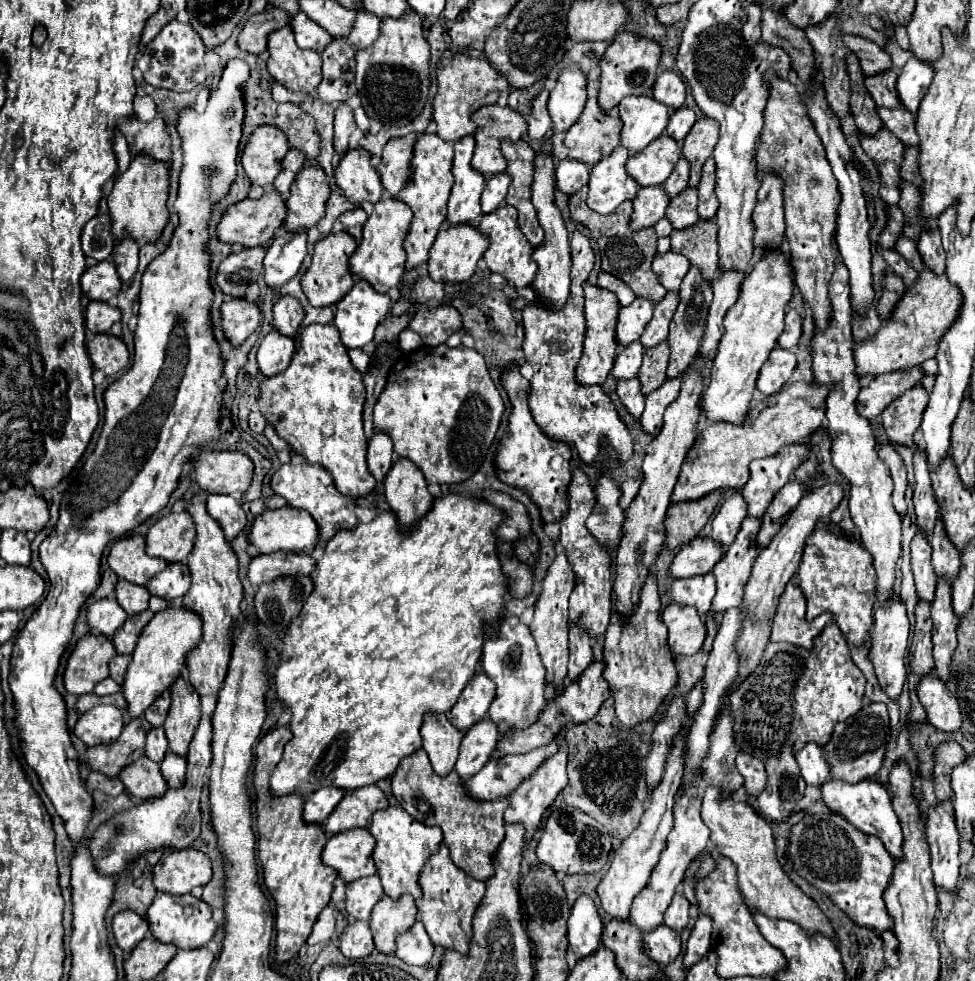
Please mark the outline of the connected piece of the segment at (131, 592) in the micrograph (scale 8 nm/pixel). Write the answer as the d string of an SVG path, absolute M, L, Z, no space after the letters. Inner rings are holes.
M118 580L116 582L116 602L132 616L132 614L140 614L142 610L148 608L148 600L150 594L144 586L132 584L128 580Z

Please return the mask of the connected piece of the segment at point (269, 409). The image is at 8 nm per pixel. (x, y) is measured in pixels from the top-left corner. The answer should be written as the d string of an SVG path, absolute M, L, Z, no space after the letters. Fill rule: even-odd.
M308 324L300 332L300 346L296 348L290 366L272 376L266 378L260 386L258 394L258 410L266 418L268 424L274 424L276 434L290 444L296 454L304 456L310 464L318 462L322 464L336 482L336 488L346 496L366 496L374 490L376 480L368 472L366 466L366 448L368 442L364 438L362 430L362 406L366 400L362 374L352 366L348 358L348 350L340 342L338 330L334 324Z

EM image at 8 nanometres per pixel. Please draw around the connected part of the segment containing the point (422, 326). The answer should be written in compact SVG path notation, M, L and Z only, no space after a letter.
M440 304L436 308L420 308L410 322L410 328L418 332L426 346L440 346L462 328L462 316L450 304Z

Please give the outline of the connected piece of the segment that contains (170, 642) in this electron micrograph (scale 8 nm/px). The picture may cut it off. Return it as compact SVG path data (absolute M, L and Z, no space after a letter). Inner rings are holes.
M166 608L144 626L140 632L140 640L136 642L136 648L132 652L132 660L128 664L126 678L122 682L122 696L128 704L128 716L138 718L144 714L144 710L164 692L172 686L172 682L180 676L180 672L186 668L184 656L200 642L202 630L200 630L200 618L194 612L188 612L184 608Z

